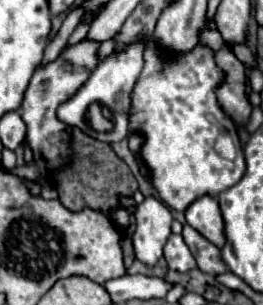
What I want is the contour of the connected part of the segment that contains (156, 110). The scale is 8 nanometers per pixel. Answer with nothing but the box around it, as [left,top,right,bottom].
[130,42,246,212]

